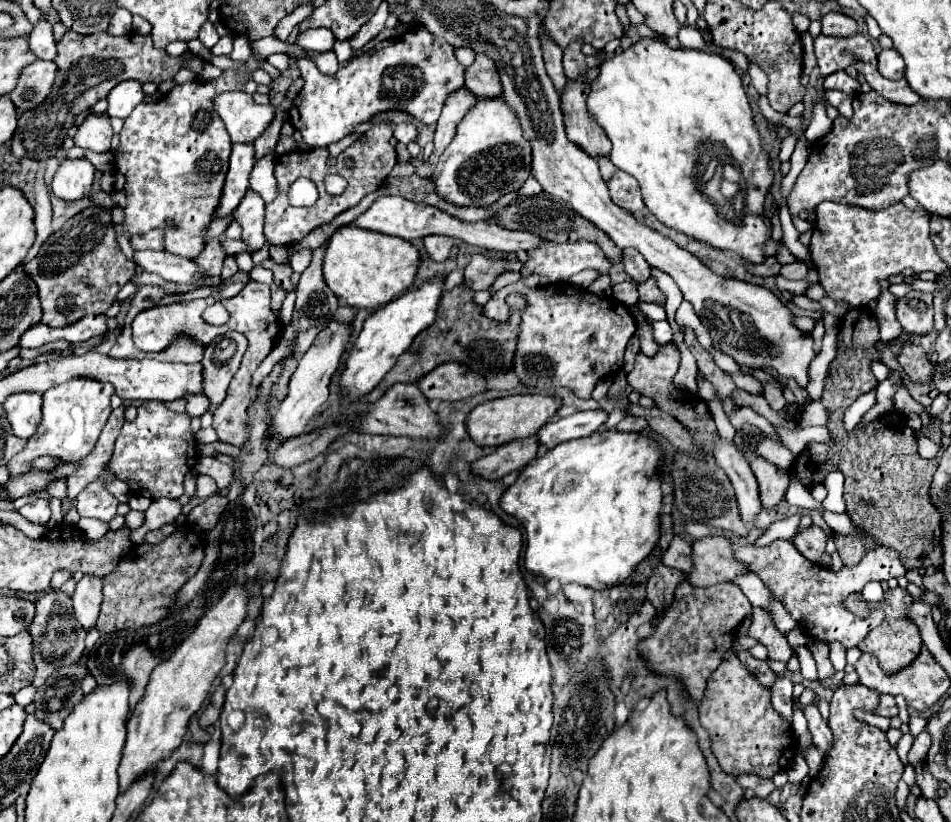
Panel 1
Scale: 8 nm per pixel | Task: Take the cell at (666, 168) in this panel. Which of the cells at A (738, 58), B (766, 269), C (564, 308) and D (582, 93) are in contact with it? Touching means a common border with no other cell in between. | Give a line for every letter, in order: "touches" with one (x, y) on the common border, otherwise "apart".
A: touches (729, 60)
B: touches (757, 263)
C: apart
D: touches (597, 120)

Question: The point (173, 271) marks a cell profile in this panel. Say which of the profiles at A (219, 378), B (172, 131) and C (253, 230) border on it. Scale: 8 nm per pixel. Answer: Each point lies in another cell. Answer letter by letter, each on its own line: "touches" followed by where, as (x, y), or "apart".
A: apart
B: touches (178, 254)
C: apart

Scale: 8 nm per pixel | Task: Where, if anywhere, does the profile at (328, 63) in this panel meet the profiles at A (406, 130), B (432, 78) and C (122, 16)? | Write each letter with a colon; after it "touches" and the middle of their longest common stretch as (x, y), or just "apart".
A: apart
B: touches (317, 66)
C: apart

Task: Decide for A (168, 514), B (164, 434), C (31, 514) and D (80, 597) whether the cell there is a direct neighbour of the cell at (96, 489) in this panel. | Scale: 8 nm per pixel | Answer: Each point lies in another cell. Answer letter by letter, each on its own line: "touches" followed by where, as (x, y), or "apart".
A: apart
B: touches (111, 470)
C: apart
D: apart

